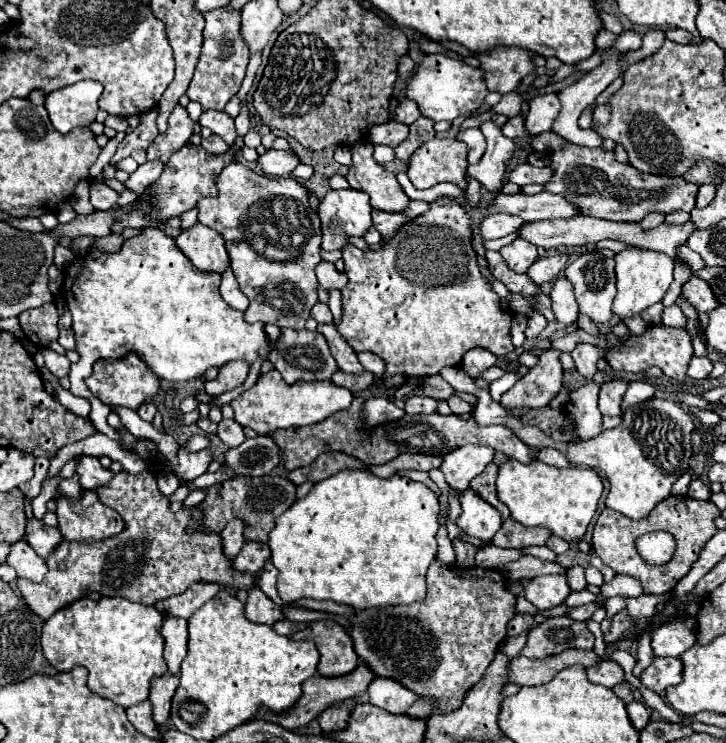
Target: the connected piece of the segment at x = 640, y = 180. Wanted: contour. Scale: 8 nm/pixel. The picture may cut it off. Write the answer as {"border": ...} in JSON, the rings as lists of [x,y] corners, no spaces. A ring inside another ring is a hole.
{"border":[[[567,142],[565,148],[551,152],[547,158],[553,176],[543,186],[545,192],[559,192],[561,196],[567,196],[567,200],[571,200],[583,216],[595,216],[611,222],[641,222],[651,212],[691,212],[695,207],[697,184],[689,184],[683,178],[639,172],[637,168],[631,168],[631,164],[619,162],[615,152],[605,150],[603,146],[583,148]]]}

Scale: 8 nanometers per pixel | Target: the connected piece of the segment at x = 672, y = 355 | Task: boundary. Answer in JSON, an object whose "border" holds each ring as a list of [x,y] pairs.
{"border":[[[653,326],[653,328],[647,328],[647,332],[643,336],[633,336],[629,340],[625,340],[621,350],[615,350],[615,352],[607,354],[605,358],[607,358],[609,366],[617,372],[643,372],[649,366],[659,366],[665,376],[669,376],[677,382],[683,382],[687,376],[687,364],[689,364],[691,356],[693,356],[691,338],[685,330]]]}

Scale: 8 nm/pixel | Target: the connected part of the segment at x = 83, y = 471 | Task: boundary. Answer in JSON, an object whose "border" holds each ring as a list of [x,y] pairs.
{"border":[[[79,456],[77,474],[79,474],[79,484],[83,486],[83,490],[91,490],[91,492],[101,488],[103,484],[109,484],[109,480],[115,476],[111,470],[103,468],[99,464],[99,458],[95,456]]]}

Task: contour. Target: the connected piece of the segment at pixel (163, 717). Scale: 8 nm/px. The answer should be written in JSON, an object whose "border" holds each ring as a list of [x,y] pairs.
{"border":[[[165,672],[161,678],[155,678],[151,684],[151,706],[153,706],[153,720],[157,726],[163,726],[169,720],[171,712],[171,700],[179,686],[179,674]]]}

